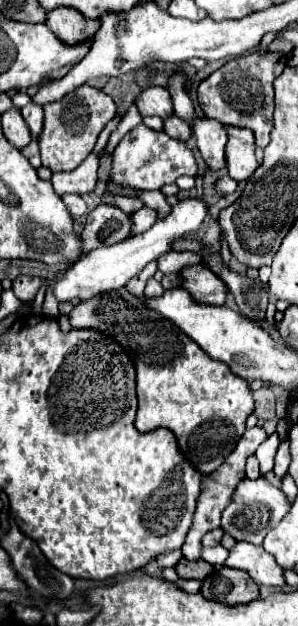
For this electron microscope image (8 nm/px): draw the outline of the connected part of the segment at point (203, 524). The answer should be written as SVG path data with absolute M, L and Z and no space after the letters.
M261 427L247 429L245 435L241 437L241 441L237 443L237 447L225 457L223 465L217 467L217 471L205 475L201 479L201 495L197 499L197 509L195 509L195 515L193 515L193 527L189 529L189 535L187 535L187 539L185 539L183 547L181 547L183 557L187 557L187 559L199 559L199 553L201 553L201 537L207 531L211 531L211 529L215 529L219 525L221 511L225 509L225 503L227 505L231 503L231 497L235 493L235 487L239 485L241 479L245 479L245 461L247 461L247 457L251 457L265 439L267 439L267 435L265 435L265 431Z

